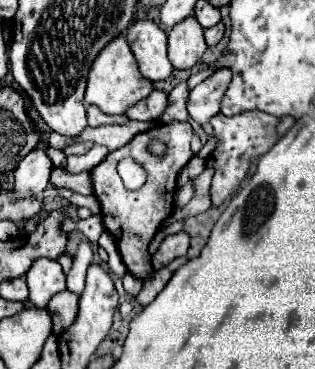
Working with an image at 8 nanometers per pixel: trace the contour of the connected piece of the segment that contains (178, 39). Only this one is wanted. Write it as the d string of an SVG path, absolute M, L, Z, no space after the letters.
M188 16L168 32L168 58L176 70L190 70L206 52L204 30L194 16Z

